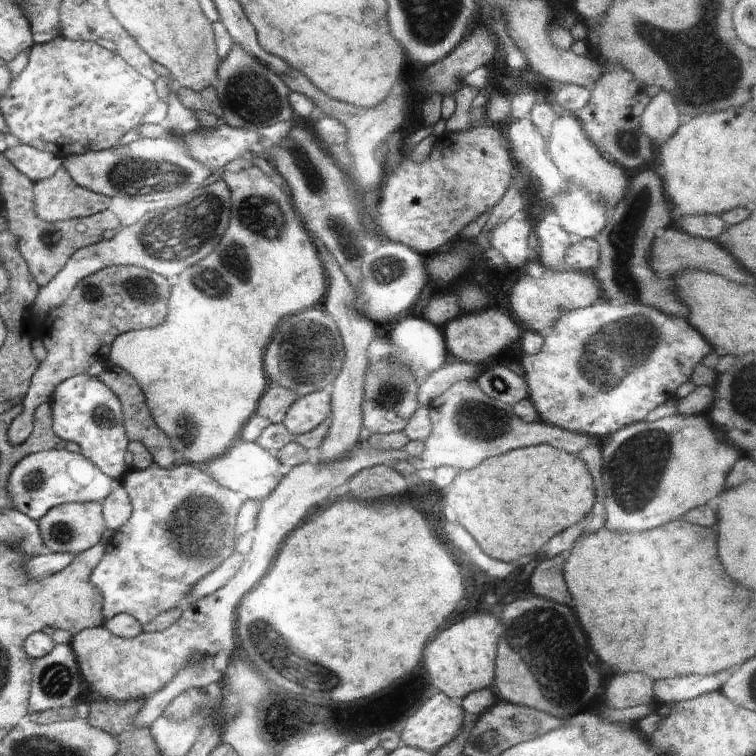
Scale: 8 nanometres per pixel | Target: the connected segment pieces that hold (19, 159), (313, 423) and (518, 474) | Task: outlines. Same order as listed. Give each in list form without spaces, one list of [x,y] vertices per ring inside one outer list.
[[[15,142],[8,146],[3,155],[32,182],[52,176],[60,167],[64,166],[65,159],[56,158],[48,151],[40,152],[33,146],[19,145]]]
[[[312,392],[298,398],[286,412],[283,425],[293,436],[314,430],[321,422],[331,416],[331,395]]]
[[[546,444],[510,450],[498,458],[486,458],[472,470],[460,470],[452,482],[450,492],[446,494],[446,502],[454,508],[458,522],[475,538],[478,548],[482,548],[484,554],[490,554],[492,558],[504,562],[514,562],[518,560],[518,556],[536,556],[542,544],[546,544],[554,532],[586,516],[595,503],[594,500],[594,484],[586,464],[578,456]]]

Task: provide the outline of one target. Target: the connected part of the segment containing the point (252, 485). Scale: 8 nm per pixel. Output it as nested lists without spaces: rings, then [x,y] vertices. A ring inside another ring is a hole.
[[[236,440],[232,444],[232,448],[224,456],[212,460],[212,464],[207,462],[206,472],[222,486],[234,492],[243,493],[248,499],[260,500],[278,486],[285,474],[281,471],[280,463],[275,454],[256,446],[256,444],[242,442],[242,440]]]

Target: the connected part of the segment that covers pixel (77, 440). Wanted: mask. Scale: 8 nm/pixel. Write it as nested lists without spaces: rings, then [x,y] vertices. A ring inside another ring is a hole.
[[[87,374],[74,375],[58,384],[48,400],[53,418],[53,431],[63,441],[73,442],[80,447],[106,476],[115,483],[126,474],[126,444],[129,443],[123,423],[123,408],[120,400],[98,377]]]

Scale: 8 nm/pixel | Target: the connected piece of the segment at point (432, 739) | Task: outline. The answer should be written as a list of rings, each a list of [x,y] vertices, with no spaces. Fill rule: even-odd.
[[[434,690],[433,695],[406,718],[401,744],[436,753],[457,736],[466,719],[465,710],[456,700]]]

